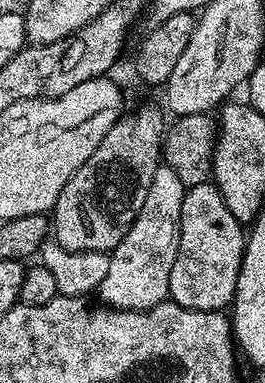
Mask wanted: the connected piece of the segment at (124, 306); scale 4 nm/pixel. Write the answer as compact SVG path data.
M160 165L156 169L148 197L132 229L128 229L124 241L109 252L108 274L100 288L100 299L105 306L115 311L150 311L157 303L167 302L172 261L178 256L180 209L187 190L172 168Z

